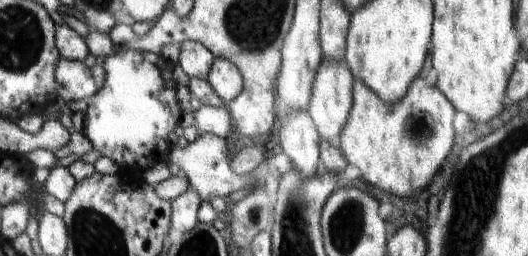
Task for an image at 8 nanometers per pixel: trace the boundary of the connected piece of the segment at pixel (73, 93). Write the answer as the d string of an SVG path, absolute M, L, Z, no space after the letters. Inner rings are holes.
M58 57L54 67L56 97L67 102L88 100L98 89L96 81L82 61Z

